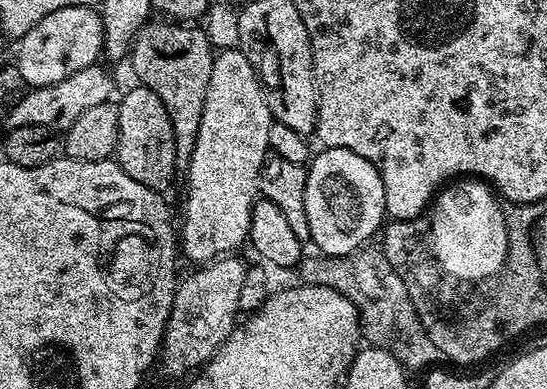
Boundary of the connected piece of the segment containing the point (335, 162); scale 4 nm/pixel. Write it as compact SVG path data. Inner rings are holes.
M322 148L306 169L304 210L308 210L310 240L324 255L350 255L357 248L375 239L386 216L384 182L360 154L343 148Z

